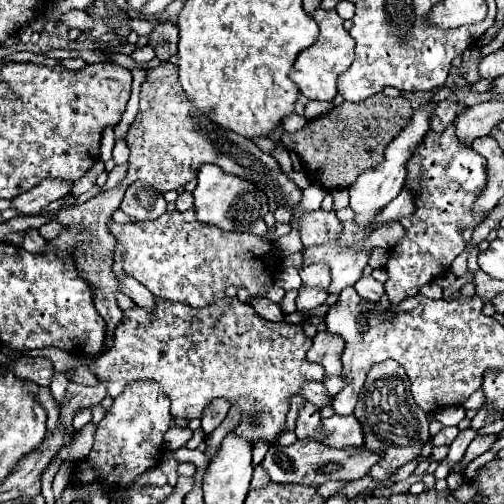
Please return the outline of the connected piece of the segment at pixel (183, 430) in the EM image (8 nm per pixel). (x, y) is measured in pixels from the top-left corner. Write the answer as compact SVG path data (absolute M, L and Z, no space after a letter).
M171 427L167 433L165 433L165 447L167 449L179 449L183 447L189 439L191 439L191 429L189 427Z

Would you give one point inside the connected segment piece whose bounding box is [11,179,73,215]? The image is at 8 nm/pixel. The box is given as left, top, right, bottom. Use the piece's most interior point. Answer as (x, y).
(50, 190)

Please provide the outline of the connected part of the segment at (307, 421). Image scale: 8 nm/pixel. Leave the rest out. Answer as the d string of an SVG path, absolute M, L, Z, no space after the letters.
M305 403L305 409L301 409L297 417L297 429L295 429L299 439L313 439L313 441L323 441L325 431L321 427L321 417L319 411L313 409L313 405Z

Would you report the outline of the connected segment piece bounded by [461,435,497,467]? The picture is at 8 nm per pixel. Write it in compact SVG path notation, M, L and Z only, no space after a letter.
M477 435L477 437L471 441L471 445L467 447L467 451L465 451L463 459L461 459L461 465L467 467L475 457L483 455L485 451L489 451L489 447L491 447L491 443L493 443L495 439L497 439L497 435Z

